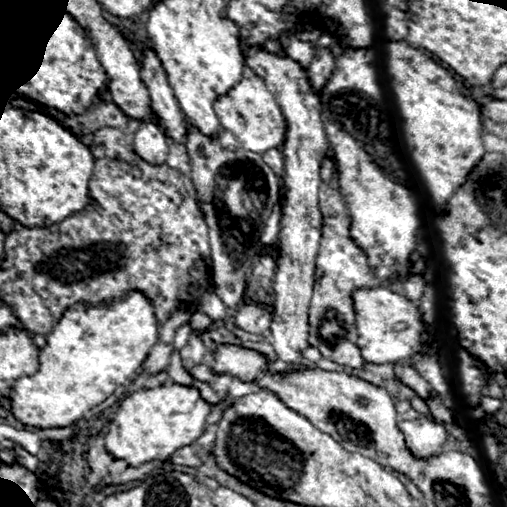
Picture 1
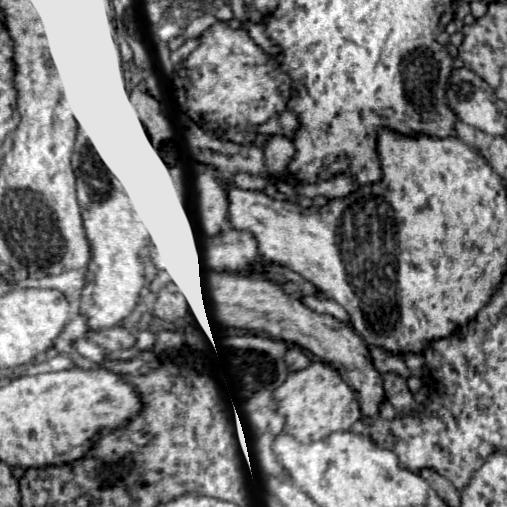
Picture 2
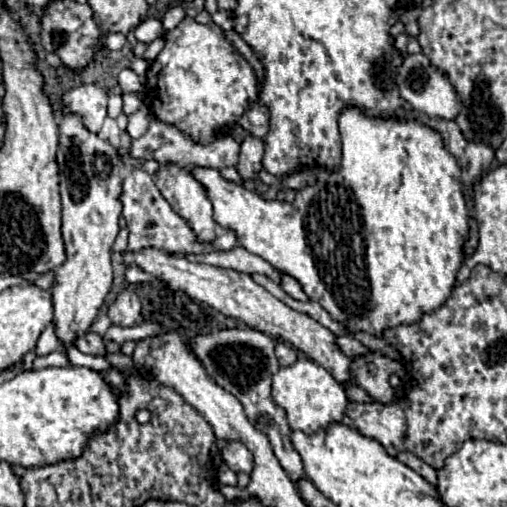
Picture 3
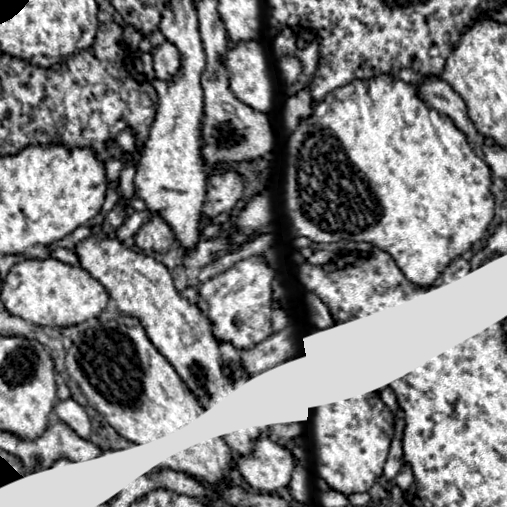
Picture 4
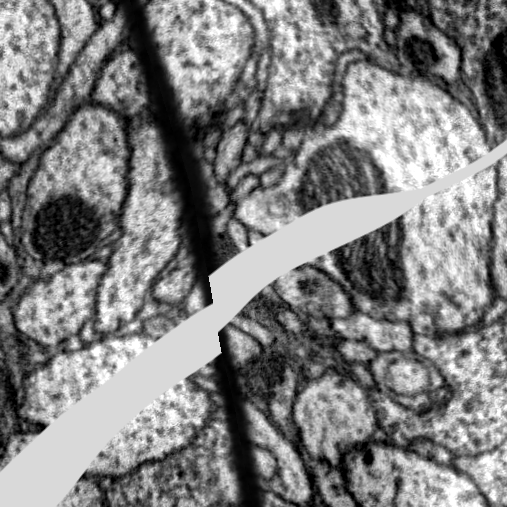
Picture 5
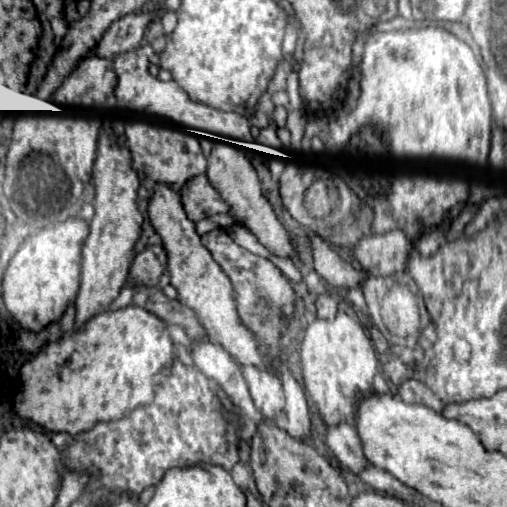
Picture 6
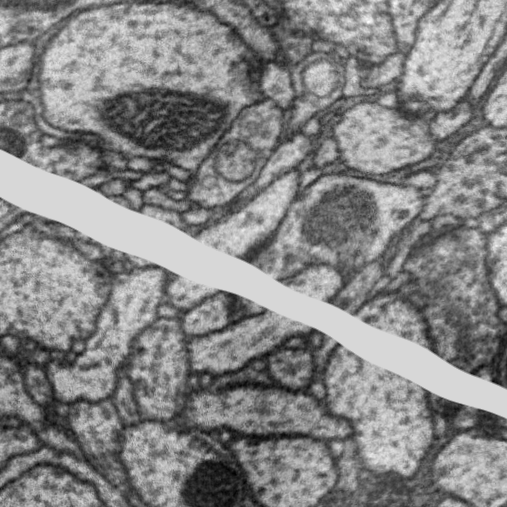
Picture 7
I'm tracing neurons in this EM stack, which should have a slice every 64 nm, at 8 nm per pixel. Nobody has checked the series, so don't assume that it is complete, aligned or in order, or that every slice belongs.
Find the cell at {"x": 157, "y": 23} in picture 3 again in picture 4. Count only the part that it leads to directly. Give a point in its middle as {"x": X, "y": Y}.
{"x": 331, "y": 498}

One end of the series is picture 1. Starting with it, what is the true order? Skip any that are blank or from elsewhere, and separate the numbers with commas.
1, 2, 3, 4, 5, 6, 7

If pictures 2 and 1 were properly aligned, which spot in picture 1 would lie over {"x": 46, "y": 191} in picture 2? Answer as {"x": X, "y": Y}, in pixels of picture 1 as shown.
{"x": 307, "y": 456}

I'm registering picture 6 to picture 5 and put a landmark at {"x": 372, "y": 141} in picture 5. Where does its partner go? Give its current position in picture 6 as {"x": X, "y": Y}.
{"x": 385, "y": 126}

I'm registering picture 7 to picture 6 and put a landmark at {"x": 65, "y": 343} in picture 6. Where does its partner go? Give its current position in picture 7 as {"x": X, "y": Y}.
{"x": 351, "y": 442}

